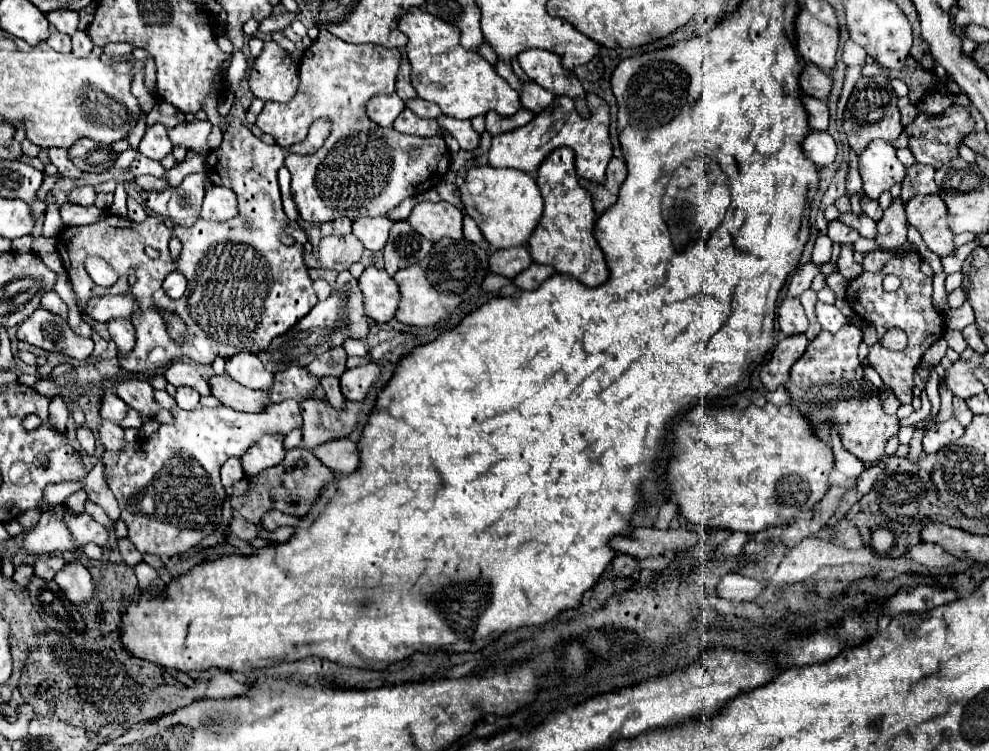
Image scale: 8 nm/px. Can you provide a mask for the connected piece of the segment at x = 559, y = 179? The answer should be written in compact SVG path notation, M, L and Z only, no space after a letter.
M554 149L540 163L536 183L544 197L544 213L528 239L530 257L534 259L534 263L550 265L552 269L556 269L556 273L566 273L588 287L602 285L608 277L608 267L604 261L604 253L592 235L596 213L592 207L590 193L578 185L572 149Z

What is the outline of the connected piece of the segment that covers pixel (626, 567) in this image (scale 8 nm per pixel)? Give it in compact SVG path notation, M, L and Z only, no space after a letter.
M616 555L610 565L612 565L614 577L630 577L630 575L634 575L634 573L640 571L638 559L632 559L628 555Z

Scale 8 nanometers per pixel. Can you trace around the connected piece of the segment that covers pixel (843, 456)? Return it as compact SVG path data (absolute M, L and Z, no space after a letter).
M834 425L830 427L829 446L832 448L835 456L835 466L829 479L831 485L841 486L847 479L857 479L867 469L867 466L862 461L842 447Z

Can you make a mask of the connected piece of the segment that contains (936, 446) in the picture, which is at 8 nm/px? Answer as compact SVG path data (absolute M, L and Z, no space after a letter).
M952 417L948 421L928 429L924 439L922 439L922 445L924 445L926 453L938 453L942 447L946 447L948 443L960 439L962 435L964 435L964 427Z

